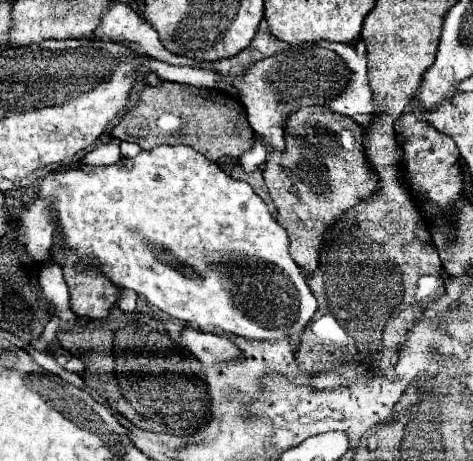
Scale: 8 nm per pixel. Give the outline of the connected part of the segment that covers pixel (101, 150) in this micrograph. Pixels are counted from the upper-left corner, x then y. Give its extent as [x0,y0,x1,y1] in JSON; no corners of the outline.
[84,140,120,166]

